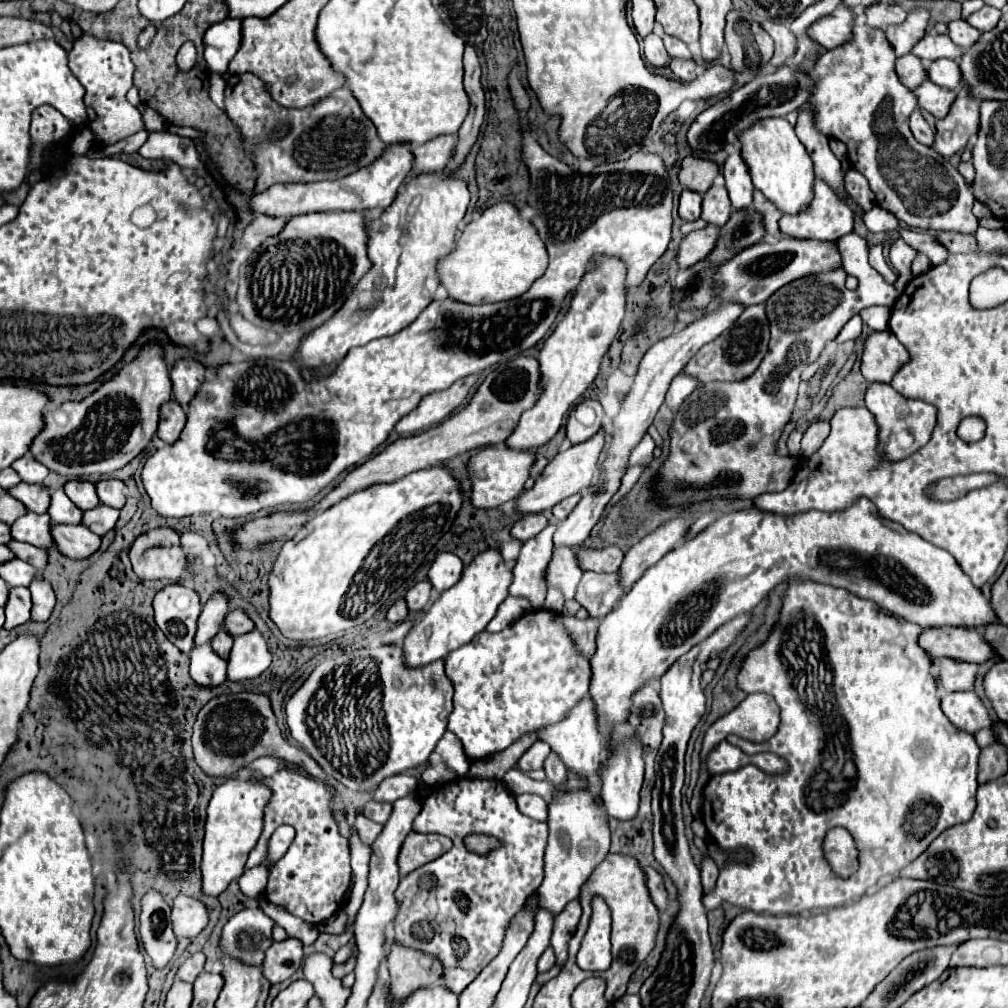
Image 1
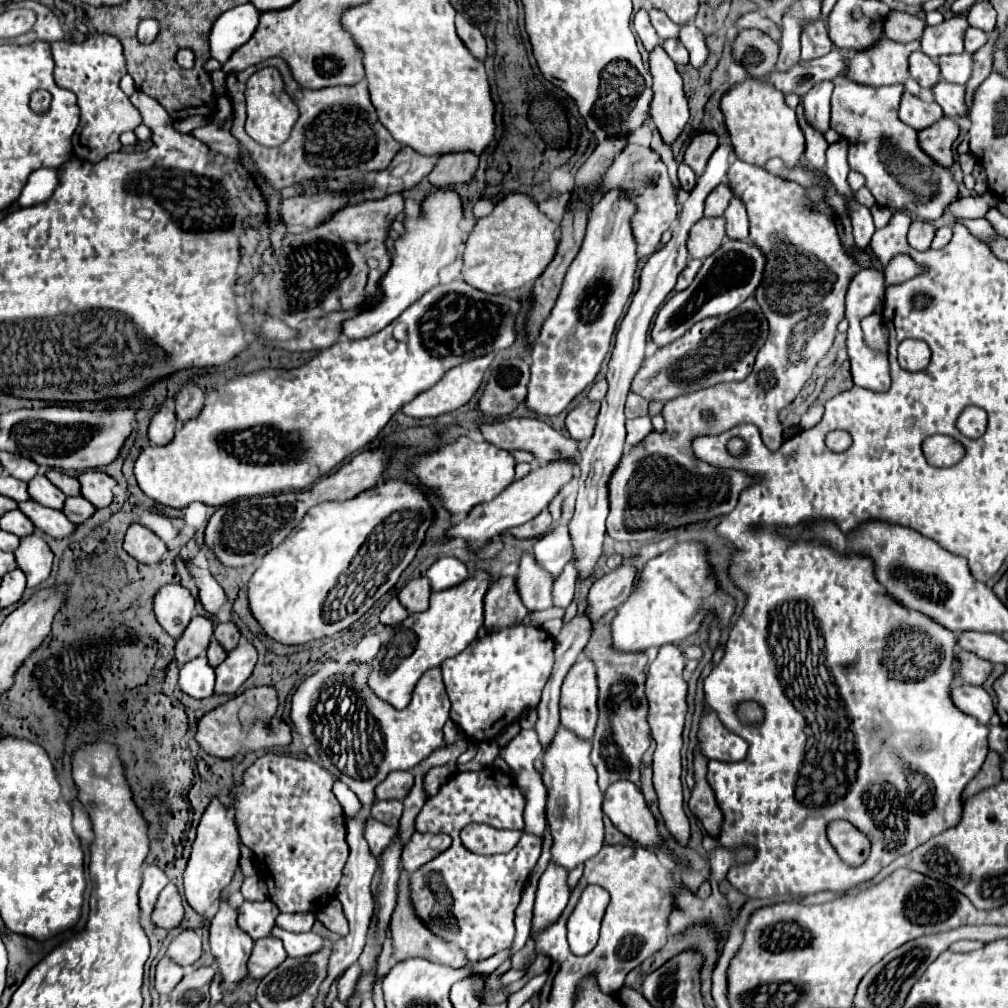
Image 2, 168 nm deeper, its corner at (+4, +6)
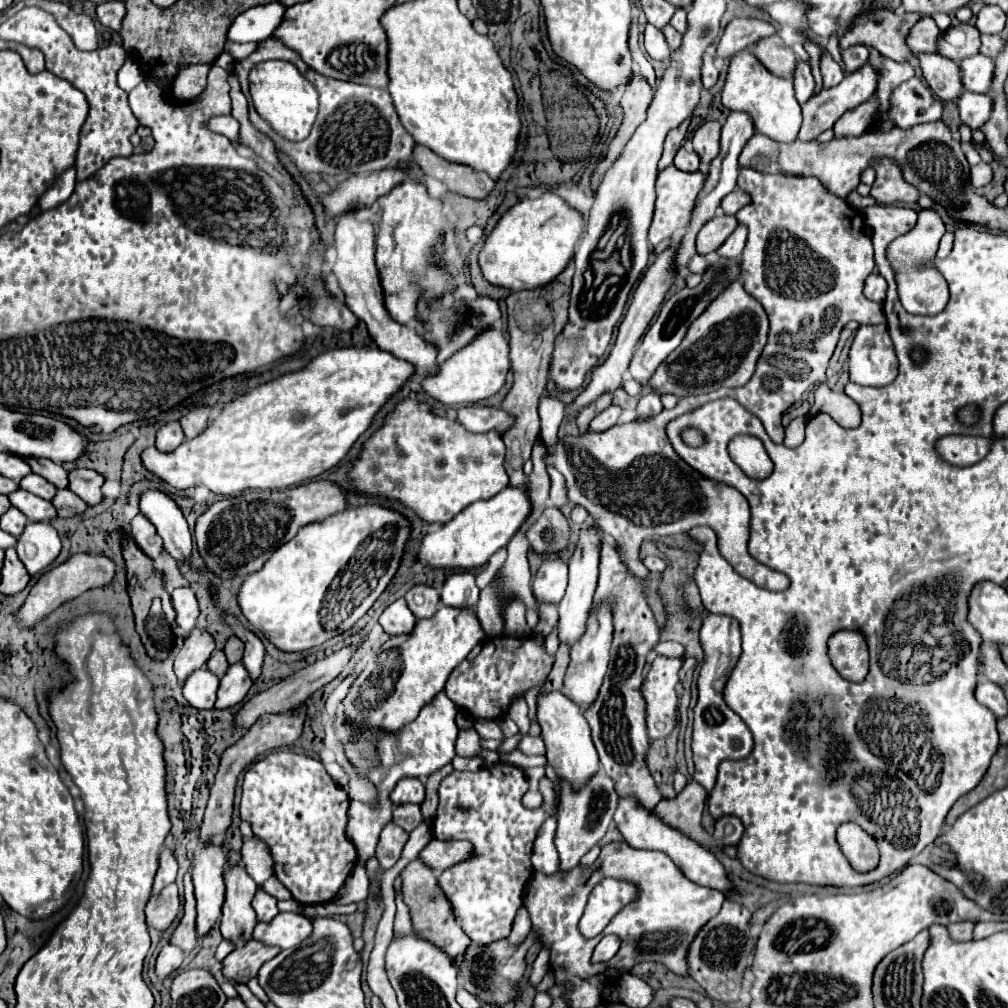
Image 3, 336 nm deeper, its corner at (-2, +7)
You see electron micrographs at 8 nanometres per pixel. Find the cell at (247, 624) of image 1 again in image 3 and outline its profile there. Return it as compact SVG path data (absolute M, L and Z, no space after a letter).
M230 636L230 638L226 640L224 652L226 652L226 656L228 656L228 662L230 662L230 664L240 662L240 660L242 660L242 652L244 652L244 644L242 644L236 636Z

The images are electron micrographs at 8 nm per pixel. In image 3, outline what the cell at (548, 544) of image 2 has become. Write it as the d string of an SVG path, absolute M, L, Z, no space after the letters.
M556 558L542 562L534 578L532 590L538 602L560 602L566 592L566 586L568 586L568 564Z

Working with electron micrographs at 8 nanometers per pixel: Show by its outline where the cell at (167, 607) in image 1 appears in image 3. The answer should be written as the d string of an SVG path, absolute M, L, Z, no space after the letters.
M176 588L172 592L172 606L176 610L176 624L184 632L190 632L196 626L196 618L198 618L196 594L190 588Z

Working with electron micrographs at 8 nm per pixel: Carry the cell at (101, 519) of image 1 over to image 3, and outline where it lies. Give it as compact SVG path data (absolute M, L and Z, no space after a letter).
M68 488L66 490L58 490L58 494L54 496L52 504L56 506L60 518L72 518L76 514L82 514L88 508L88 504L80 496L72 494L72 490L68 490Z

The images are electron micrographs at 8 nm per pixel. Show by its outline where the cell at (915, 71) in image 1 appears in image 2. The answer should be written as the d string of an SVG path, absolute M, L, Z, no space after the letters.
M914 51L910 55L910 75L920 83L920 87L932 89L940 81L940 67L926 53Z

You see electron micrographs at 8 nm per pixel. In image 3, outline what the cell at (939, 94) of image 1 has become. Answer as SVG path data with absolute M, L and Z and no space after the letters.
M962 92L958 98L958 110L960 118L966 126L976 130L982 126L992 112L992 98L988 94L972 94L972 92Z

